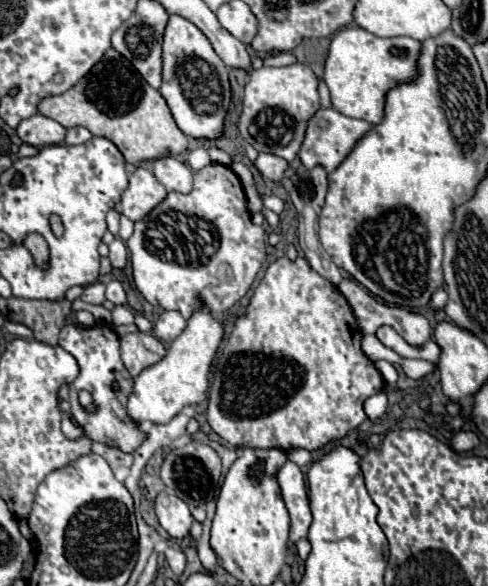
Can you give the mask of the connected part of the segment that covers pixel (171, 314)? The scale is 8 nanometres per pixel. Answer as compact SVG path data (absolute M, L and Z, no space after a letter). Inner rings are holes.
M168 310L168 312L162 312L160 318L156 320L154 324L154 336L166 344L170 344L172 340L176 340L182 330L186 328L186 320L174 312L174 310Z

